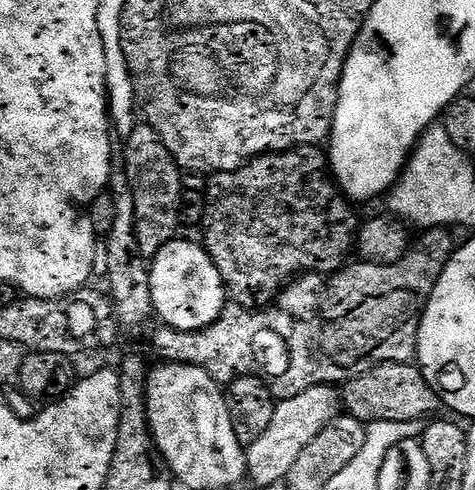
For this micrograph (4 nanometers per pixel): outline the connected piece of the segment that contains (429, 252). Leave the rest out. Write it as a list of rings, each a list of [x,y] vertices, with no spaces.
[[[447,227],[430,228],[423,233],[424,236],[420,241],[413,243],[400,261],[393,264],[373,264],[367,262],[359,262],[360,264],[349,263],[343,270],[335,273],[331,277],[331,292],[348,292],[352,297],[367,297],[377,299],[386,294],[386,292],[396,292],[400,290],[400,294],[408,294],[414,298],[414,302],[428,302],[430,294],[434,294],[434,286],[438,282],[438,278],[442,278],[442,270],[446,266],[446,262],[451,258],[454,251],[454,243],[452,244],[452,236]]]

